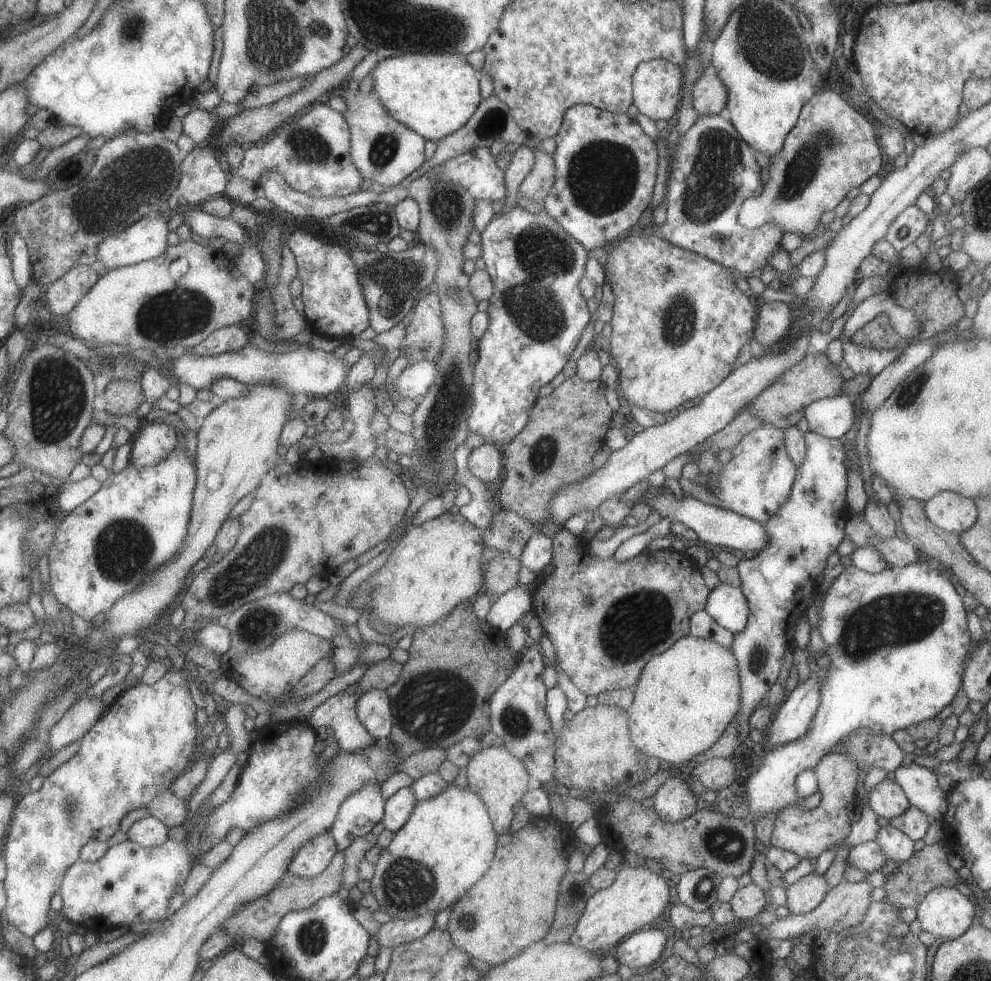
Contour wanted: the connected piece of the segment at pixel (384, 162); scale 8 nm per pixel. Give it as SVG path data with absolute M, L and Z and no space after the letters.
M346 88L341 98L346 105L346 110L341 113L341 116L345 118L349 130L349 158L353 166L359 170L359 174L363 176L366 186L377 182L383 187L393 187L424 164L425 139L407 126L399 124L383 108L383 104L379 102L373 90L363 94L359 90L350 93Z

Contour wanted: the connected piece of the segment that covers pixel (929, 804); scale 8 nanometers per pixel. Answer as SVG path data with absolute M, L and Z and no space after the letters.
M915 761L905 766L900 765L894 771L893 780L899 784L909 804L931 819L943 823L948 794L939 788L937 776L932 770L921 767Z

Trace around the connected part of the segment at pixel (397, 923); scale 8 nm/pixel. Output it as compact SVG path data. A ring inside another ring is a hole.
M427 912L421 916L409 918L409 920L392 919L377 928L374 935L375 940L377 940L379 947L391 948L417 940L417 938L425 936L434 927L434 917L433 914Z

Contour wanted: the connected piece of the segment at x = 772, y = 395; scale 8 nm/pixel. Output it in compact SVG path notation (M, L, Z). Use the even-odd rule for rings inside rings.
M806 354L804 358L801 358L797 364L793 364L789 370L785 370L777 382L773 382L771 386L763 388L761 394L757 394L749 404L743 406L743 410L751 412L762 425L771 424L773 428L783 429L785 426L792 426L797 424L801 418L804 416L805 408L814 401L818 399L823 399L826 397L840 396L842 395L843 388L841 385L844 383L841 374L839 374L840 368L835 366L835 364L829 364L827 356L825 354Z

